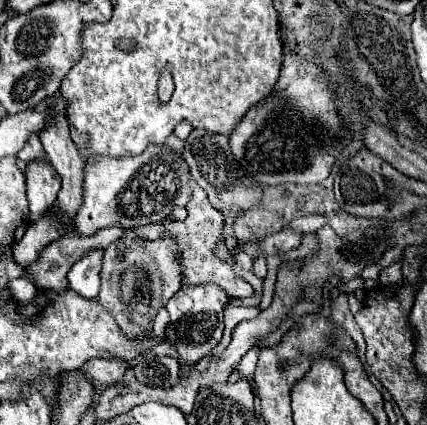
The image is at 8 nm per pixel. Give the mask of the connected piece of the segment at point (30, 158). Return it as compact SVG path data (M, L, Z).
M32 136L30 142L26 142L26 148L22 148L22 152L18 152L18 158L22 162L36 162L36 160L46 160L46 150L40 144L38 136Z

